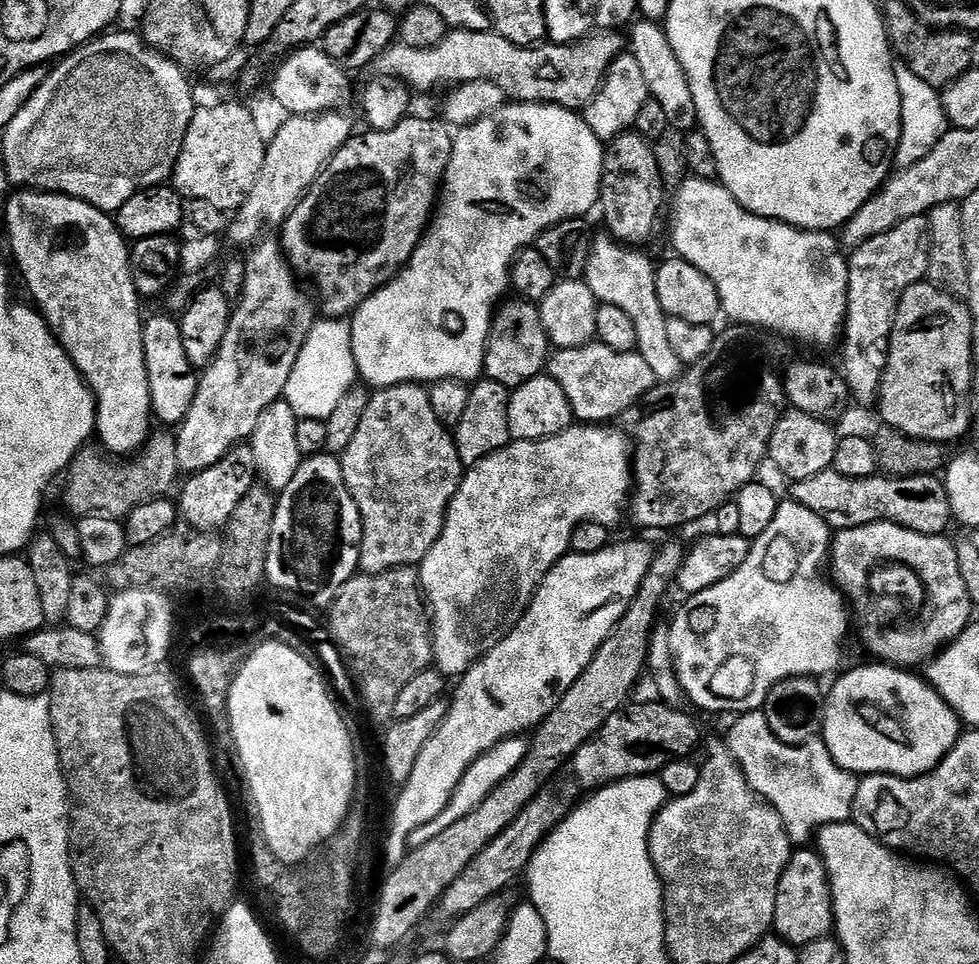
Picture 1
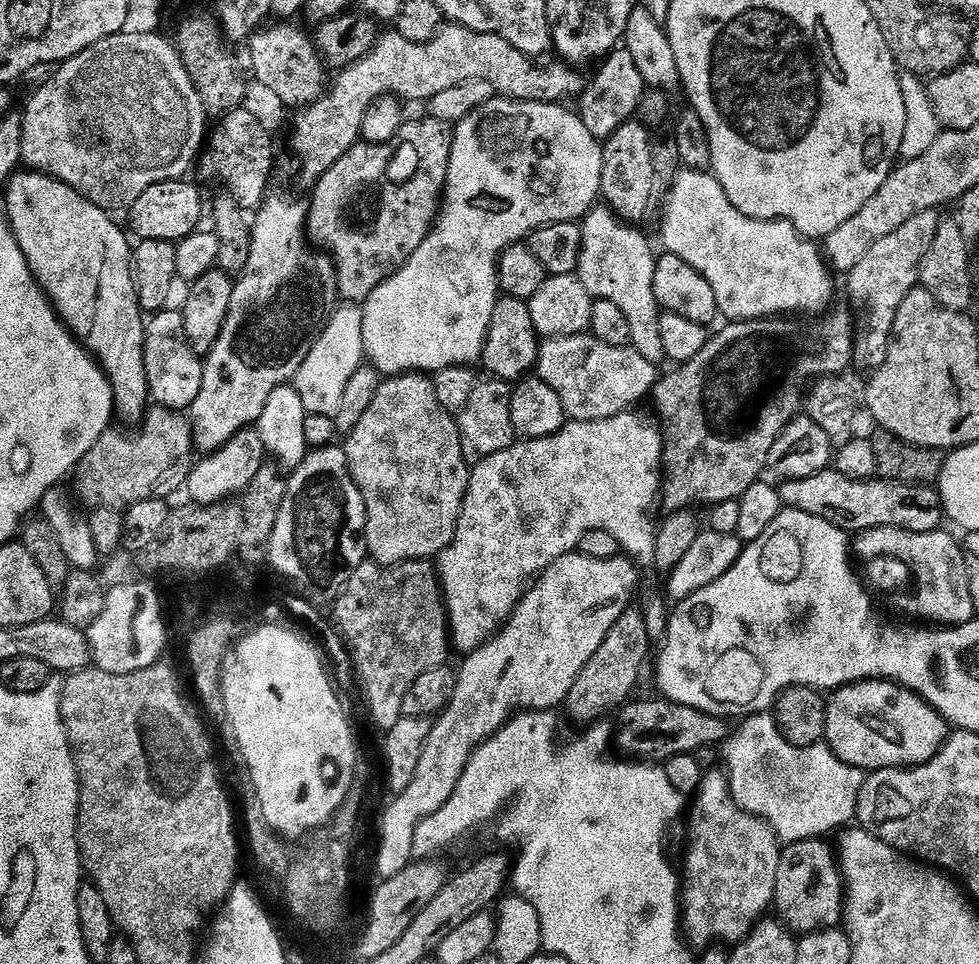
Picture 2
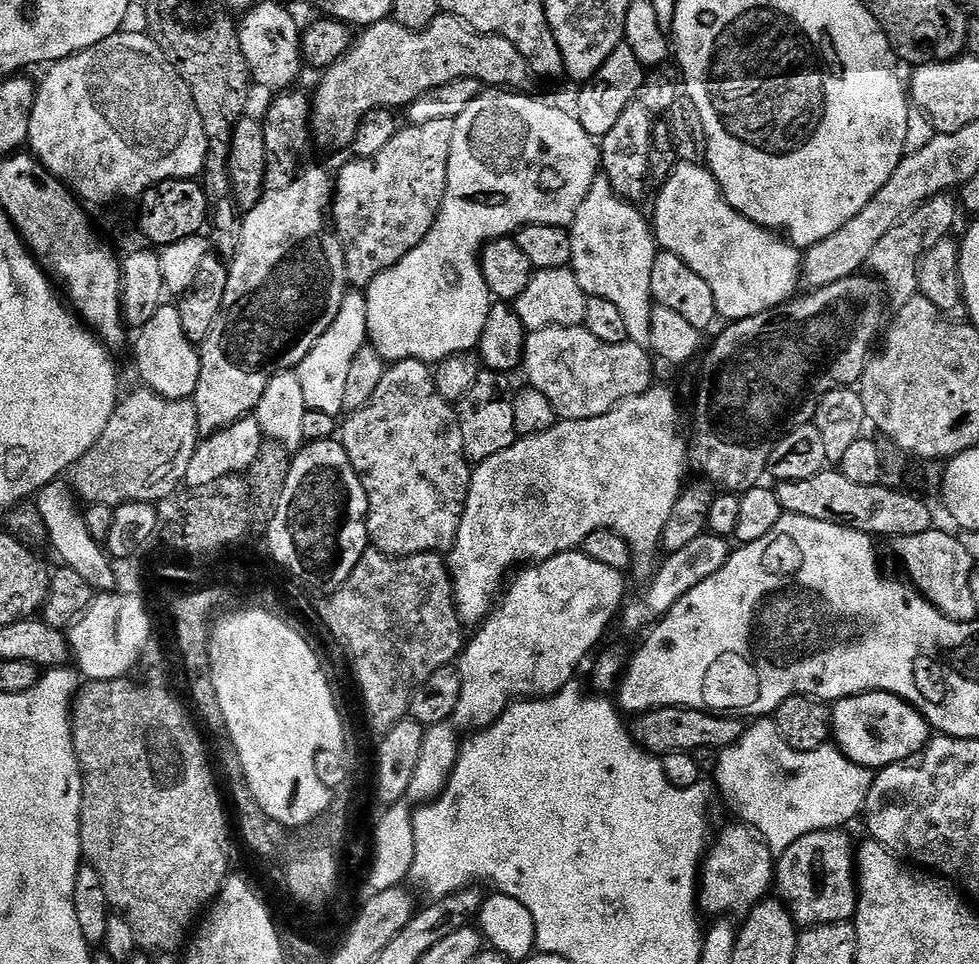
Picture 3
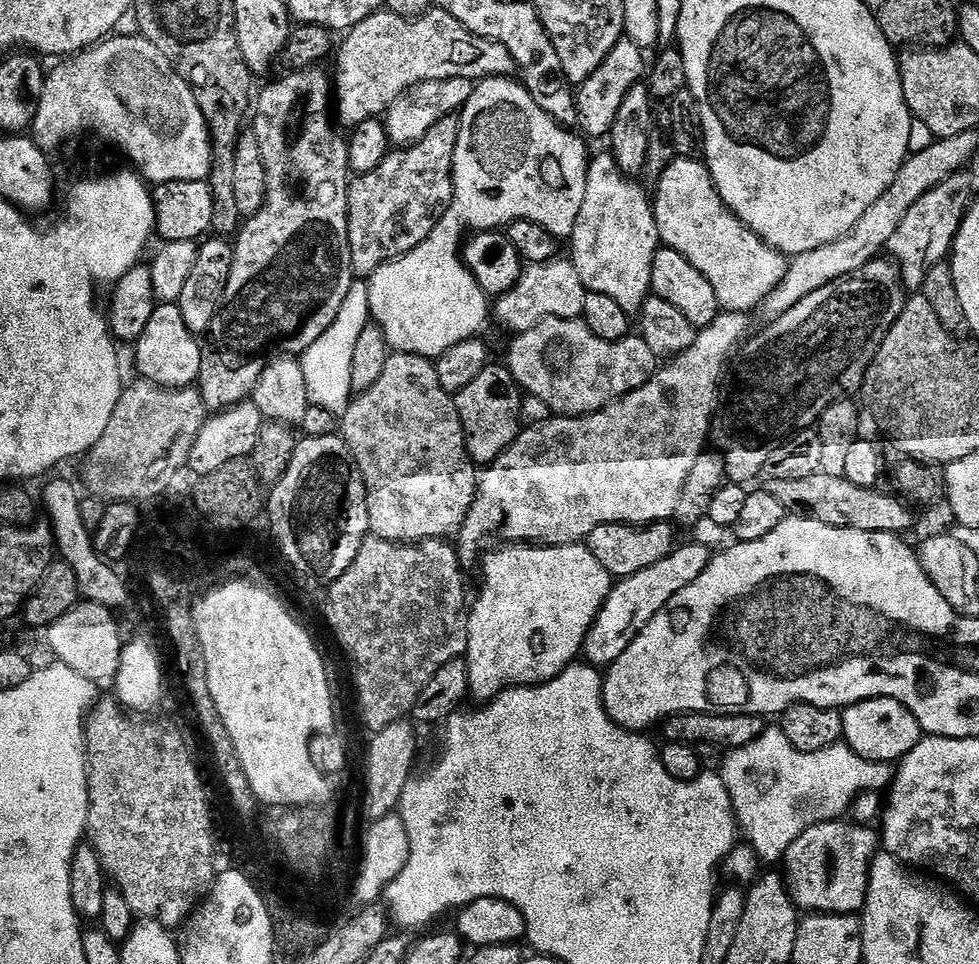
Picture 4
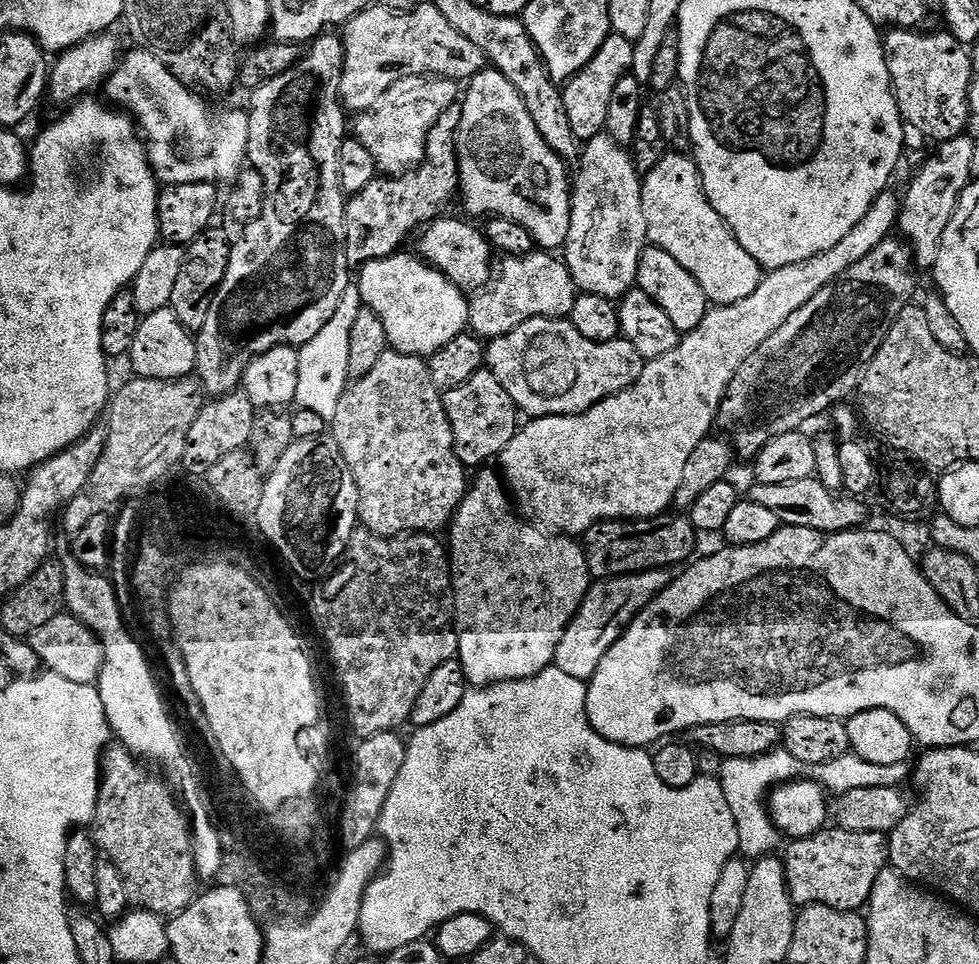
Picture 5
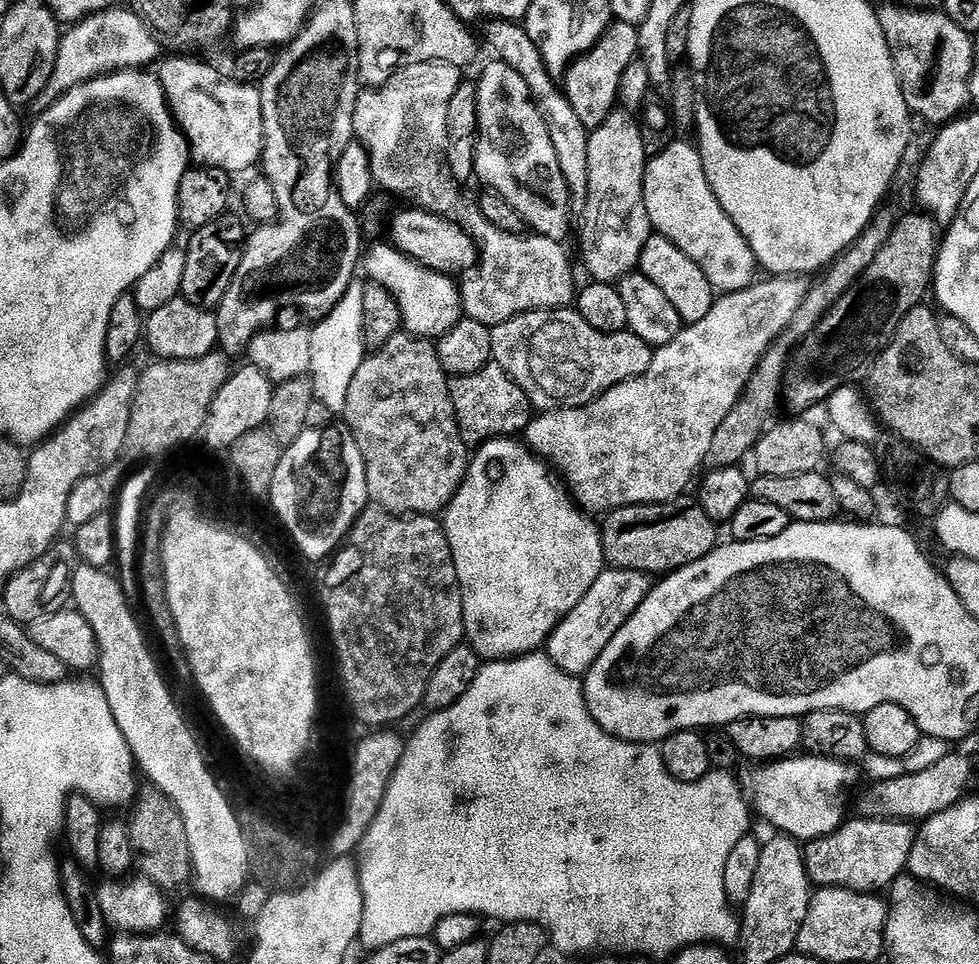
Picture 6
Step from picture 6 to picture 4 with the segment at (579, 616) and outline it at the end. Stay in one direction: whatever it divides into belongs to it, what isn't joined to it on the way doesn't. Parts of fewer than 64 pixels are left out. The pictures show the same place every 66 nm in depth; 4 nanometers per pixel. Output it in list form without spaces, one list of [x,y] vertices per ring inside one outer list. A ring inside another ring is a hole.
[[[681,543],[669,556],[662,558],[662,562],[654,562],[654,566],[638,570],[633,576],[617,579],[608,591],[596,621],[584,636],[583,659],[592,666],[613,664],[623,654],[625,646],[651,622],[654,614],[706,570],[709,559],[710,551],[706,545]]]

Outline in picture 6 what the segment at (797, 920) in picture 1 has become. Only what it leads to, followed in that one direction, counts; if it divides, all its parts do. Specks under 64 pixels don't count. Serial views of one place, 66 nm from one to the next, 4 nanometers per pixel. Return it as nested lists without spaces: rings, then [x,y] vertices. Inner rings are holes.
[[[849,819],[829,836],[807,841],[804,865],[808,879],[820,888],[848,888],[852,892],[880,894],[905,875],[914,839],[911,823],[898,820]]]

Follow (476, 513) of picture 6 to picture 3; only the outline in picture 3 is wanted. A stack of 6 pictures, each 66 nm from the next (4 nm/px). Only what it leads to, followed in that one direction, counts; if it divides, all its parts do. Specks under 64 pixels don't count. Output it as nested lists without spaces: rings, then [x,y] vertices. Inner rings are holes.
[[[583,550],[563,552],[549,560],[533,562],[521,567],[511,577],[502,599],[492,609],[488,619],[475,629],[476,637],[467,641],[464,651],[458,657],[462,682],[462,698],[458,698],[458,710],[454,710],[449,723],[434,724],[425,731],[422,754],[418,754],[418,767],[414,770],[414,778],[410,778],[407,803],[412,803],[412,806],[426,804],[443,792],[452,769],[456,767],[456,759],[460,757],[462,736],[456,733],[456,728],[464,733],[486,728],[508,709],[509,704],[521,698],[552,696],[573,683],[575,676],[572,675],[576,667],[588,655],[593,655],[592,647],[603,638],[608,623],[615,616],[617,619],[626,603],[624,578],[624,572],[602,566],[602,562],[594,562],[594,558],[587,556]]]

